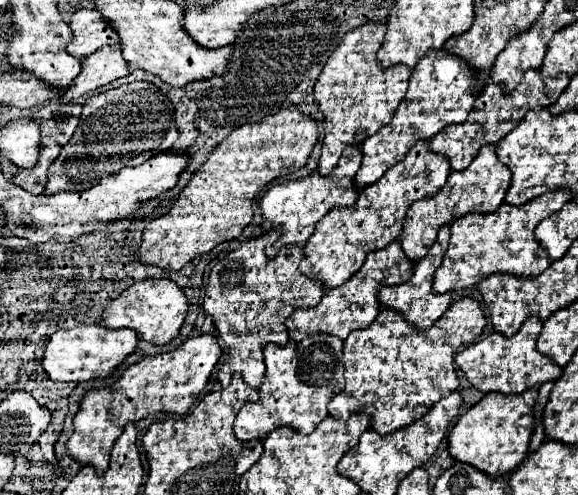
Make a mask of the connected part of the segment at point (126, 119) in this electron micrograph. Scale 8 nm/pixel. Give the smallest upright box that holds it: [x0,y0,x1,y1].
[46,81,178,193]

